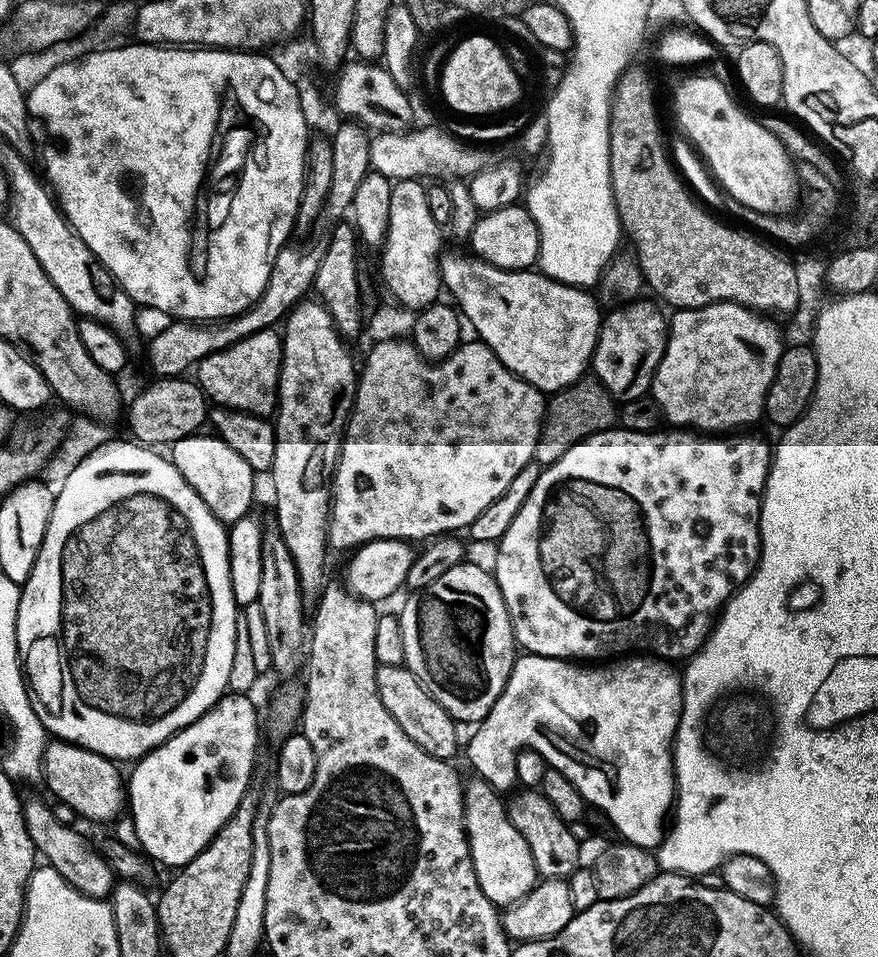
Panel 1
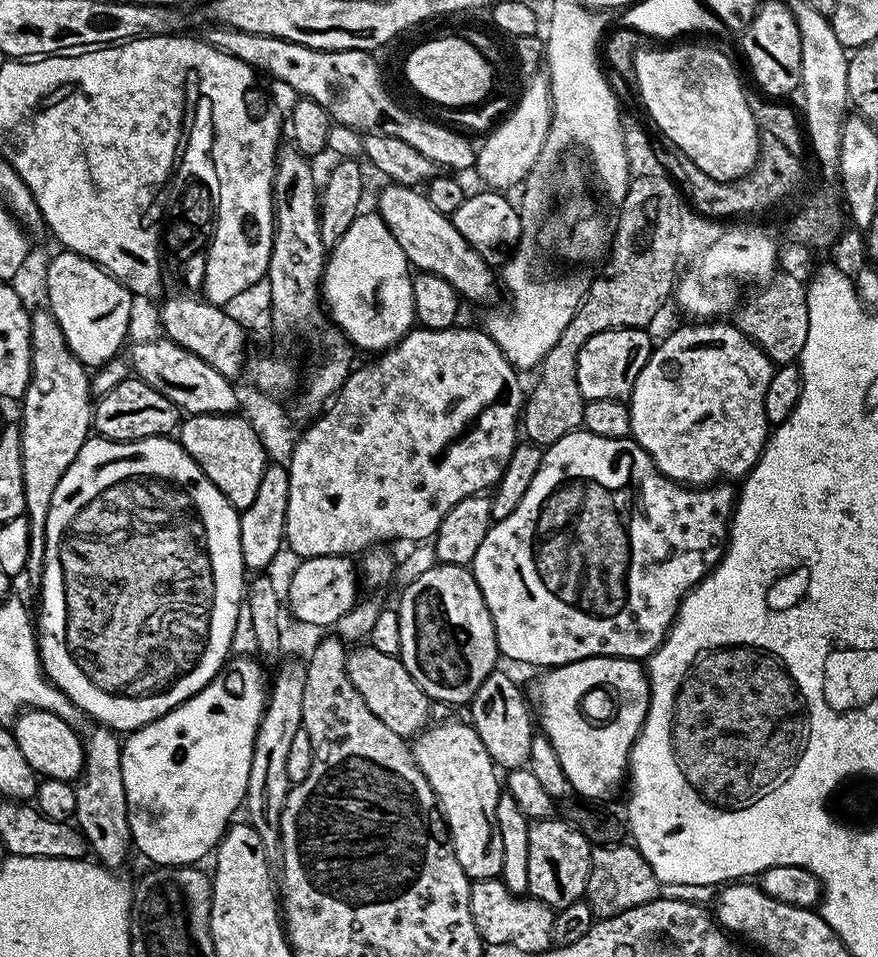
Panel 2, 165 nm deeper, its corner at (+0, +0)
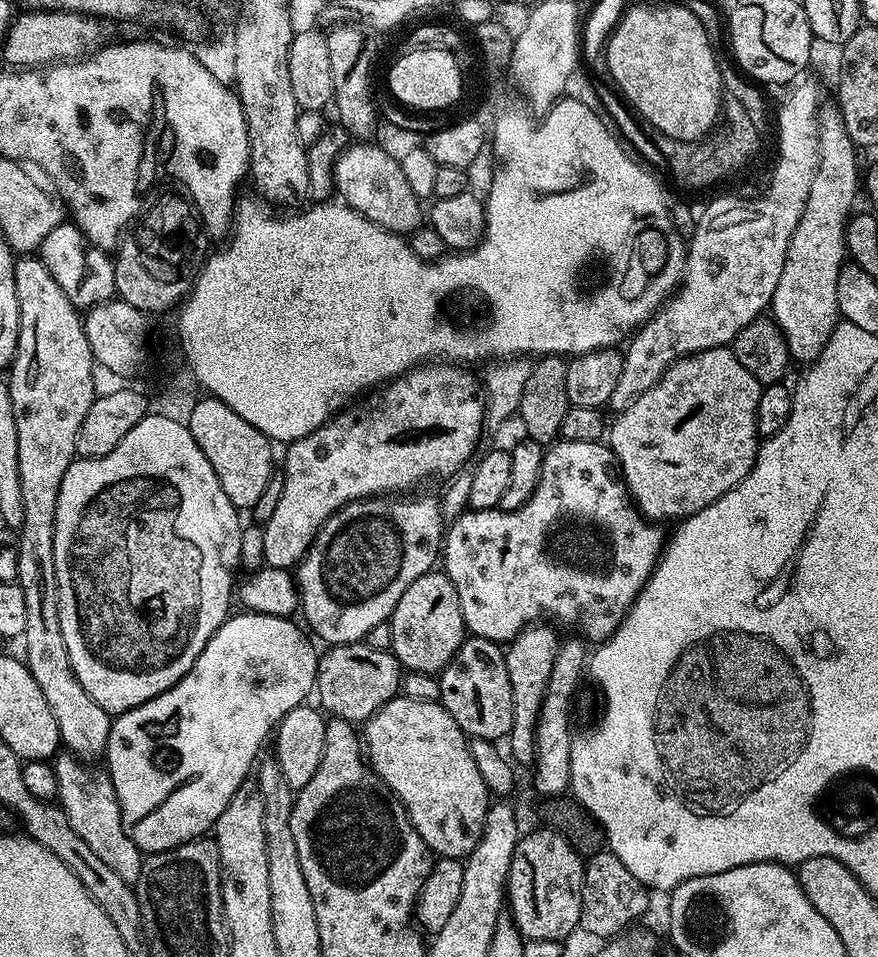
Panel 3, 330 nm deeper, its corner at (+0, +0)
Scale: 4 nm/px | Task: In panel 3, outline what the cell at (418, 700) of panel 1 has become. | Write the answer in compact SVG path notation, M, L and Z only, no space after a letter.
M357 642L354 644L334 644L327 649L328 653L319 657L316 665L316 687L315 695L320 695L318 701L319 707L323 709L329 717L337 720L346 720L349 722L366 722L376 712L380 711L381 706L386 702L396 699L400 688L400 672L402 665L391 651L383 652L374 650L366 642Z

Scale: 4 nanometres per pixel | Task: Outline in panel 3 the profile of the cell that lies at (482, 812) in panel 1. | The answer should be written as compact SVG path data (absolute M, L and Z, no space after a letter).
M397 695L396 699L383 704L380 711L363 725L362 744L366 749L367 761L404 804L412 825L437 857L466 858L482 838L490 807L490 793L471 756L469 737L435 699L411 700L404 695Z

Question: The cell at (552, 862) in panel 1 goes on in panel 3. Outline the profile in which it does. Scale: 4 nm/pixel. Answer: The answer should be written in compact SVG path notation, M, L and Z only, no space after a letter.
M537 827L537 832L521 835L516 841L506 885L506 904L516 929L525 941L567 941L567 936L580 927L585 861L551 828Z

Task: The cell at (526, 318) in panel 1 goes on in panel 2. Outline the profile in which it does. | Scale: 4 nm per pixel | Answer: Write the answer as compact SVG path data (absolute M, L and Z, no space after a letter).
M391 182L384 185L375 207L386 222L390 234L394 234L398 246L402 246L409 265L422 272L438 274L438 278L446 278L446 282L450 282L450 286L454 286L456 293L465 301L490 299L496 292L496 284L498 288L497 273L495 276L492 273L495 272L493 265L487 264L478 250L474 250L474 246L470 246L470 242L458 234L451 219L438 214L438 210L430 206L423 191Z

